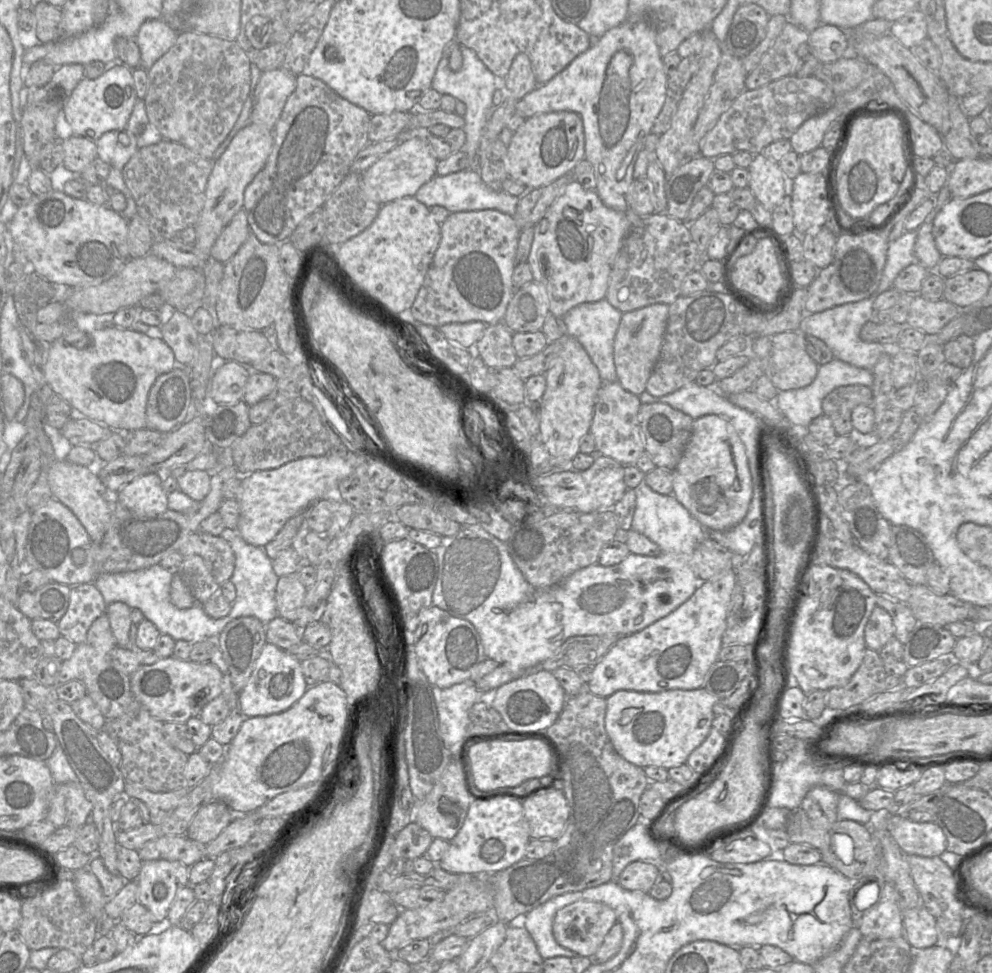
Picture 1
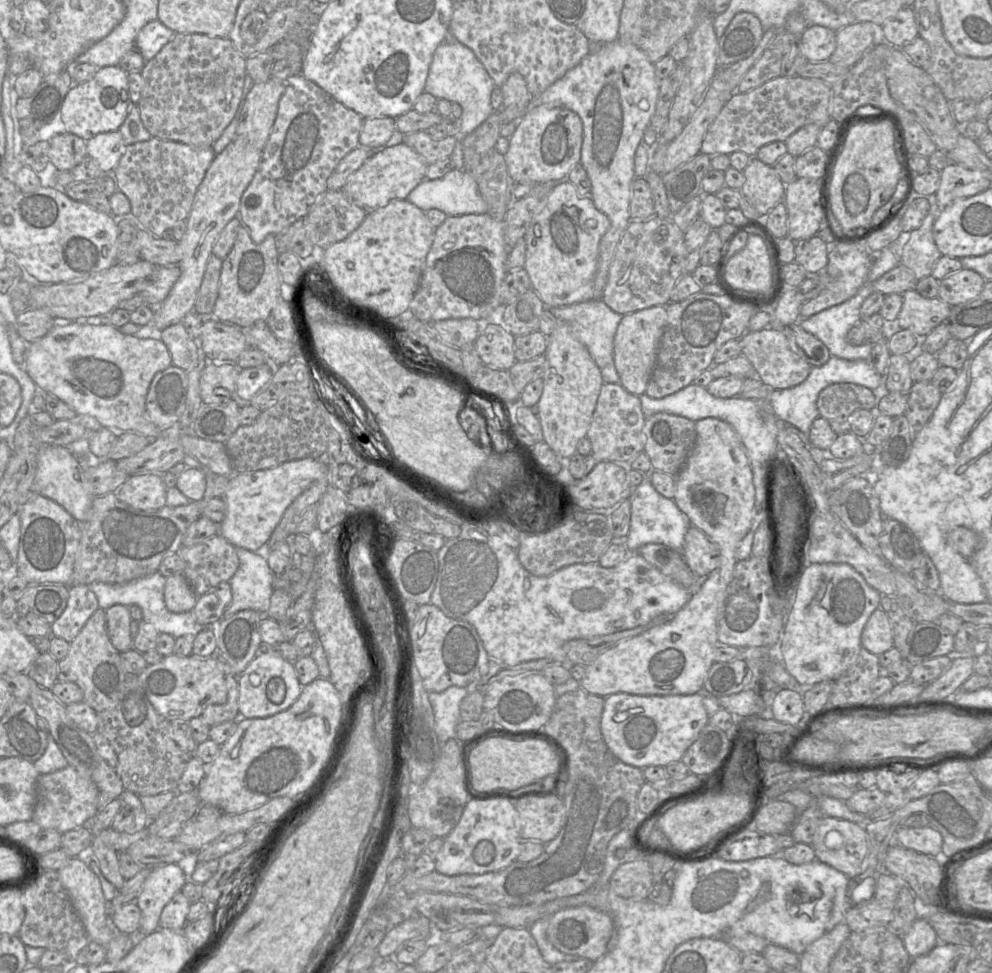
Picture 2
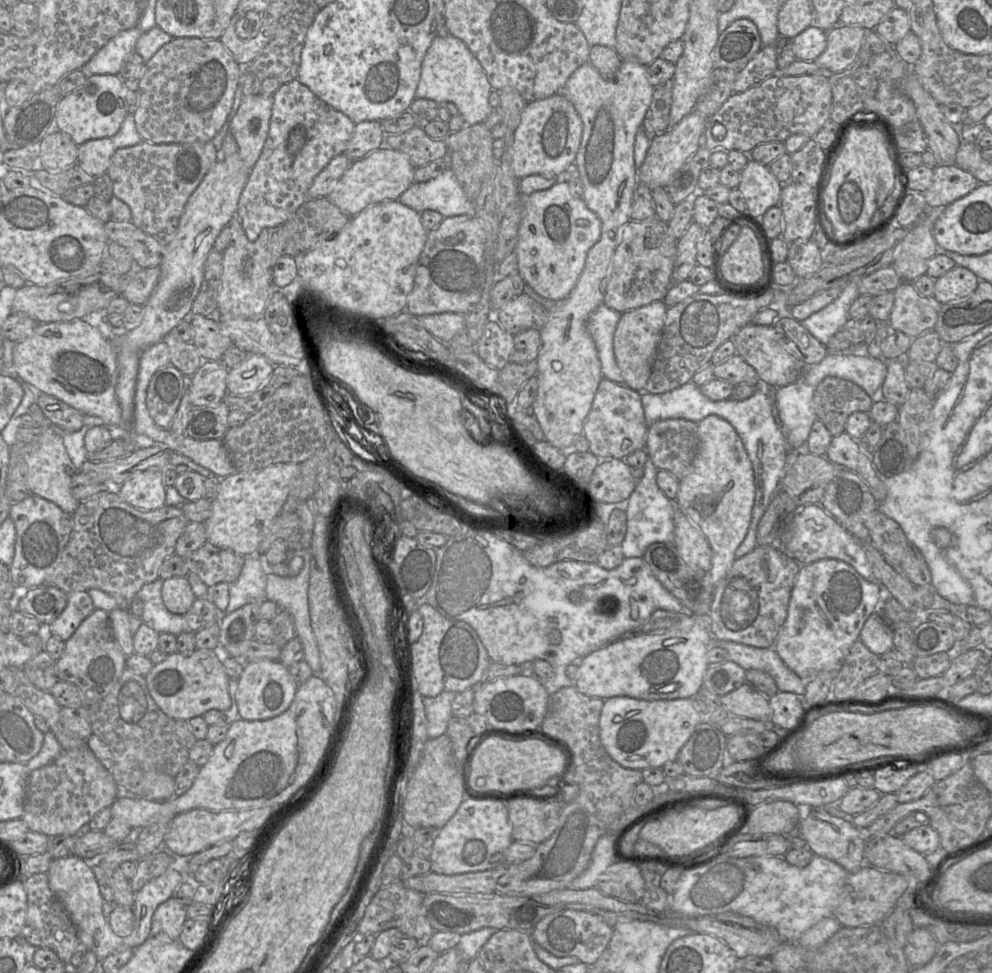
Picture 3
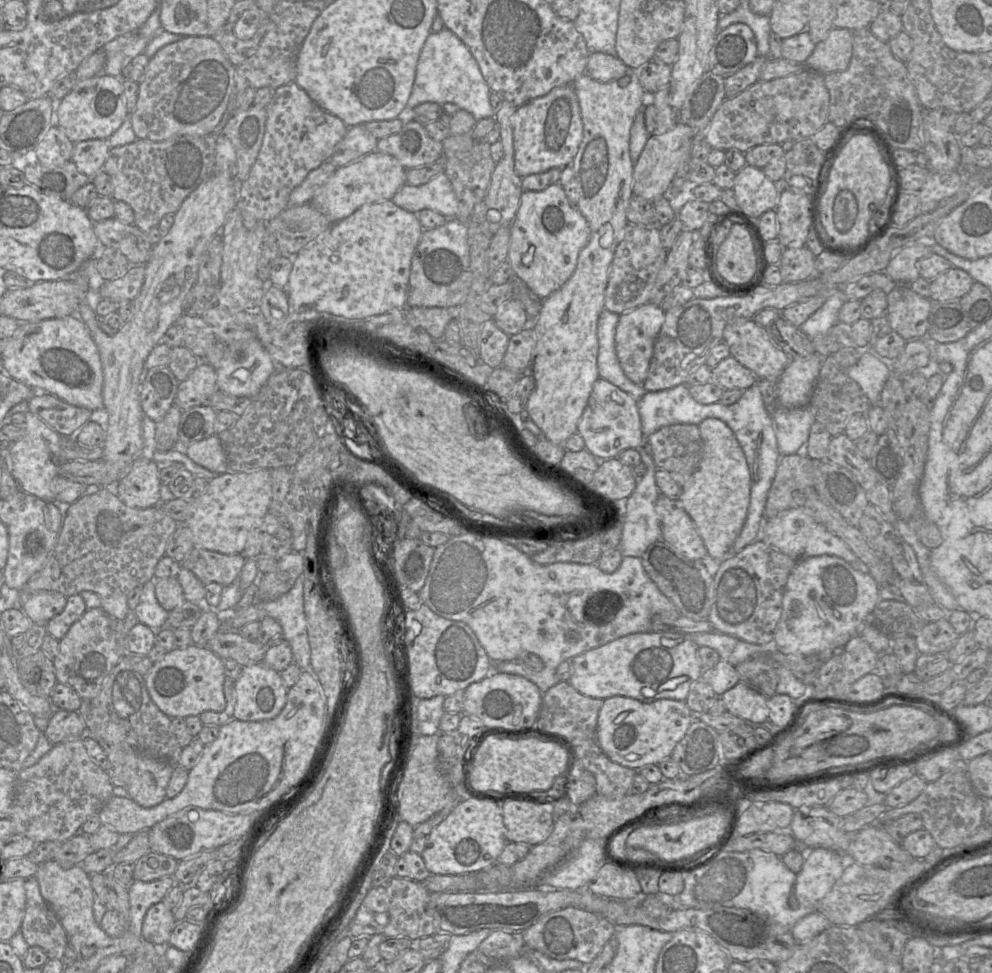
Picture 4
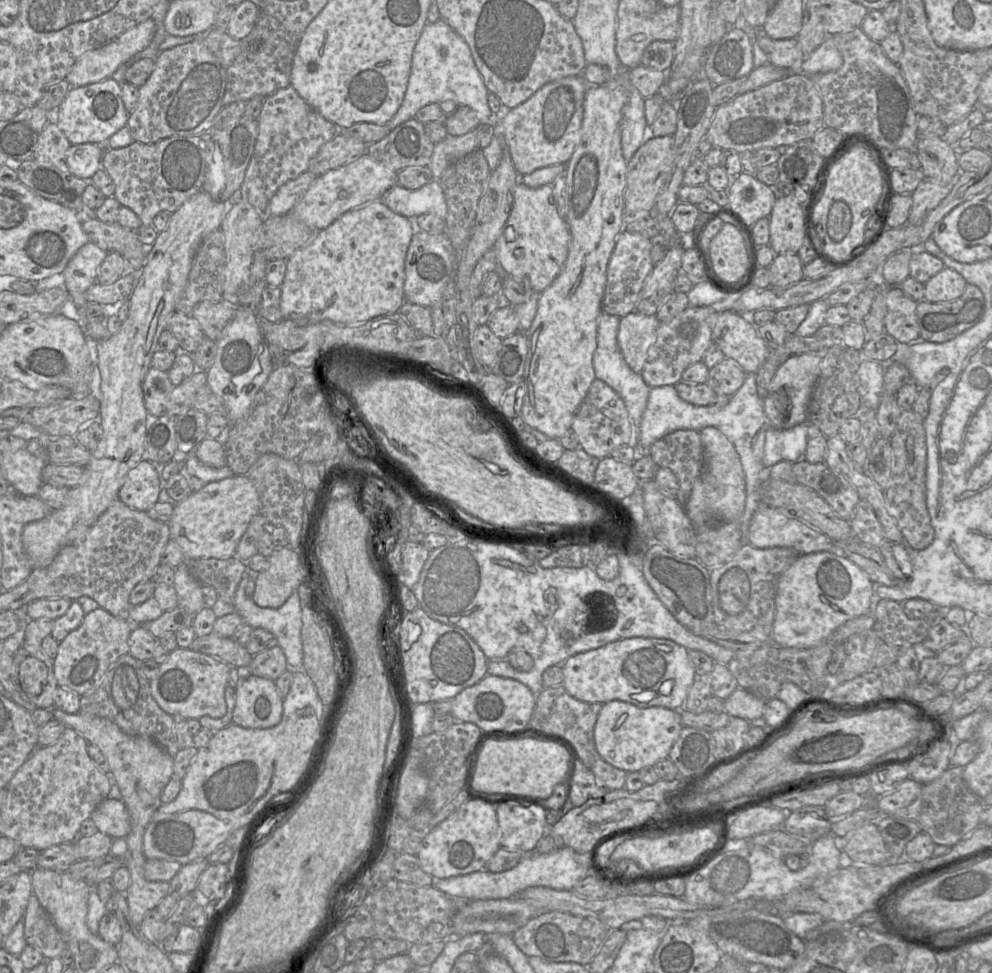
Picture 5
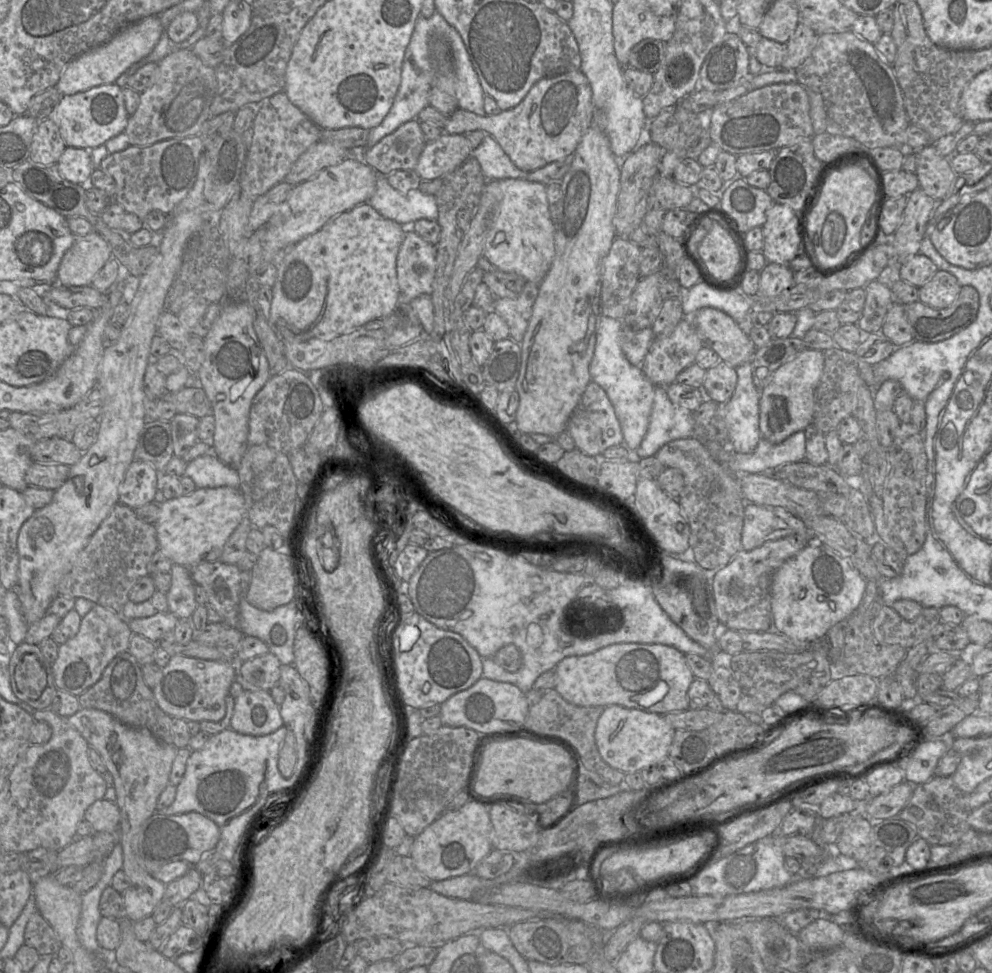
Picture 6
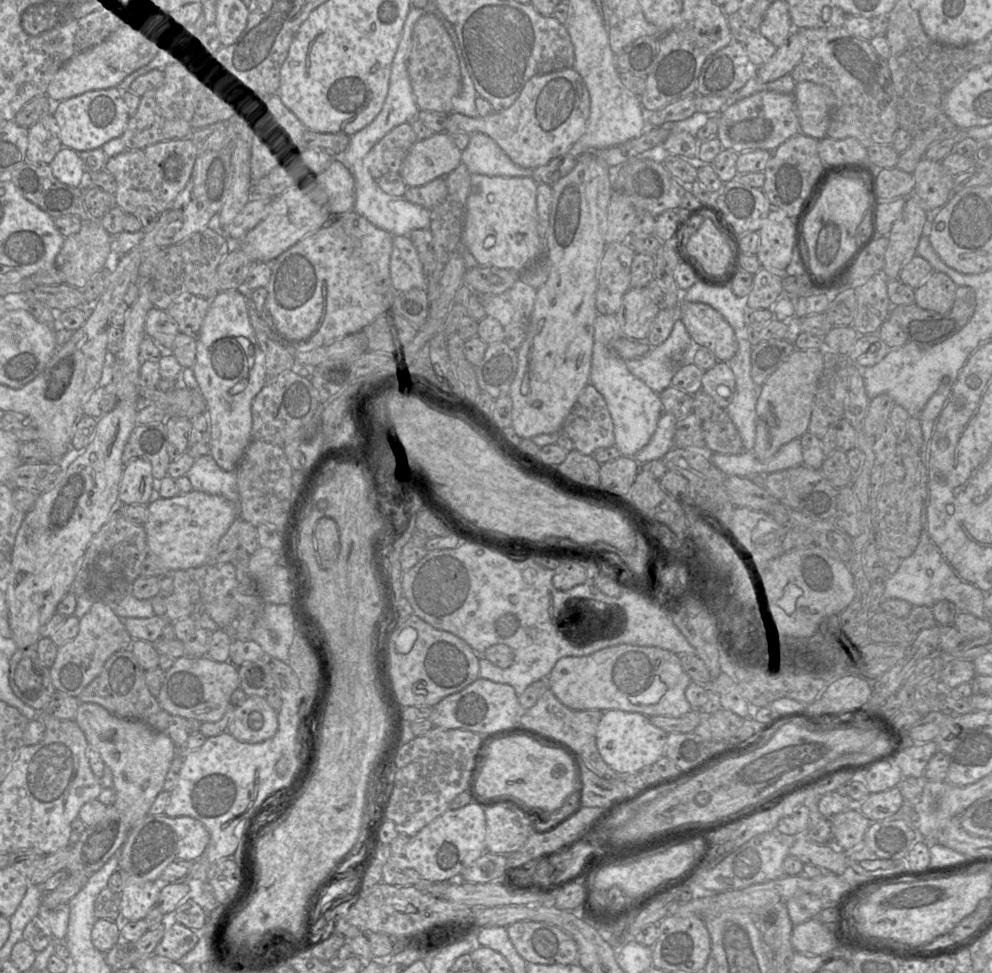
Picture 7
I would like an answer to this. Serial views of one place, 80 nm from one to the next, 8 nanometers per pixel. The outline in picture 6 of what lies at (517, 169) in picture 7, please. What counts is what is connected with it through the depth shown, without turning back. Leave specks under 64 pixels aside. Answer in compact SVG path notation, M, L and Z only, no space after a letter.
M485 135L480 145L471 151L470 156L479 162L486 180L524 178L528 173L517 168L490 135Z

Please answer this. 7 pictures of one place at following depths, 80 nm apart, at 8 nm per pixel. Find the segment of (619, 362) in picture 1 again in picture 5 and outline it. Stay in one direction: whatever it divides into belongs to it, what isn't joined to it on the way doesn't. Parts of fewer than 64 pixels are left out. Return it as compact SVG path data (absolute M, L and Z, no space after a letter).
M637 311L620 318L617 343L627 365L636 373L644 367L648 349L656 339L660 321L656 315Z

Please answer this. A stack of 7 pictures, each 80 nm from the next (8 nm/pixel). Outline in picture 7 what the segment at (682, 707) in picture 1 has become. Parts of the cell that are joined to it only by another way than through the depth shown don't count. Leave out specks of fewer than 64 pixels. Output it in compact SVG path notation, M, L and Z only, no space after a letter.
M617 709L603 711L596 731L596 746L603 760L621 777L640 772L665 756L668 733L654 726L649 717Z

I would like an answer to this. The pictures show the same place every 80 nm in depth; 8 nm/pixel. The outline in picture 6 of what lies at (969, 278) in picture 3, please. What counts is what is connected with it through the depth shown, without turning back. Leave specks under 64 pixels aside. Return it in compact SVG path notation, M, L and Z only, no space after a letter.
M937 272L921 287L919 287L919 301L937 309L950 306L958 297L961 285L950 272Z

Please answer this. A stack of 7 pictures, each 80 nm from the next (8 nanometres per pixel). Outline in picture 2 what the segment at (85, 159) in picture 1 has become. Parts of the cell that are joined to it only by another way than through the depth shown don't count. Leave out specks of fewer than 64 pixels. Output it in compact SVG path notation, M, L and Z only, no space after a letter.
M58 134L49 144L49 161L60 172L69 172L87 158L86 141L73 134Z

